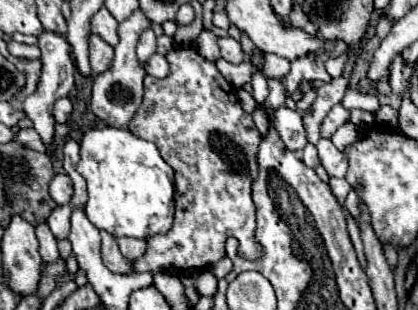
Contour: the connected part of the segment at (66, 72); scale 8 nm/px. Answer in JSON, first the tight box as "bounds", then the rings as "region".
{"bounds":[24,32,74,148],"region":[[[42,32],[40,34],[40,44],[38,48],[42,50],[42,74],[40,74],[40,84],[36,88],[36,92],[32,96],[28,96],[24,100],[24,114],[32,120],[34,130],[38,132],[38,136],[42,138],[44,146],[50,148],[50,144],[54,142],[54,116],[52,116],[52,106],[58,98],[68,96],[68,92],[74,86],[74,62],[70,58],[70,44],[66,42],[66,38],[58,36],[58,34],[50,34],[50,32]]]}

